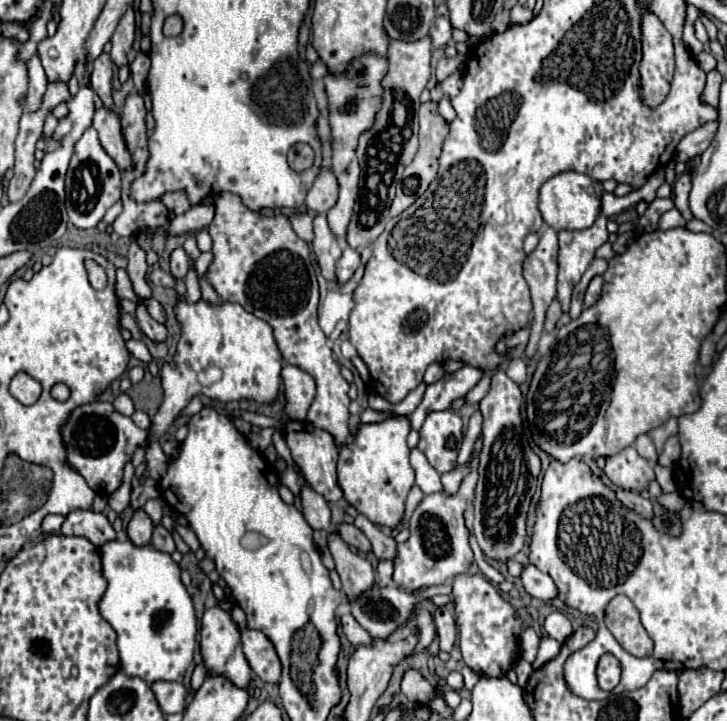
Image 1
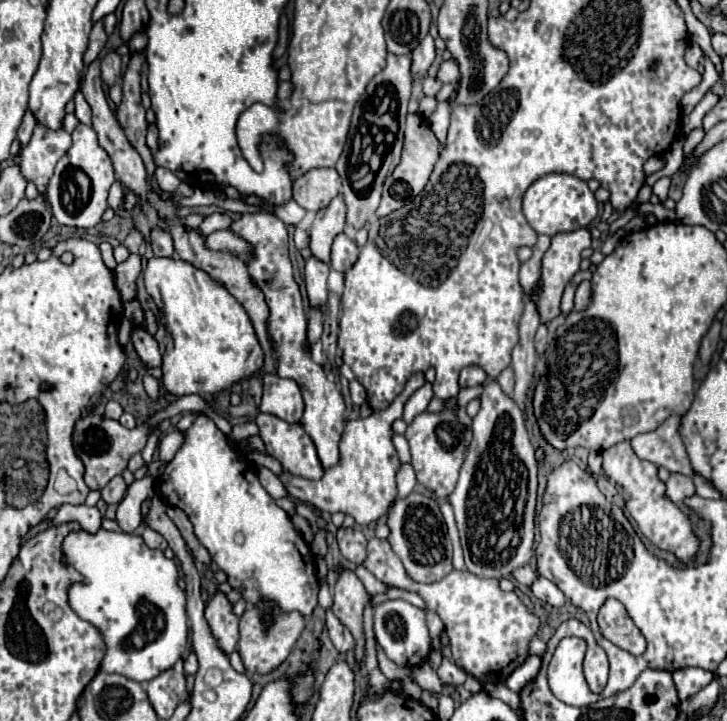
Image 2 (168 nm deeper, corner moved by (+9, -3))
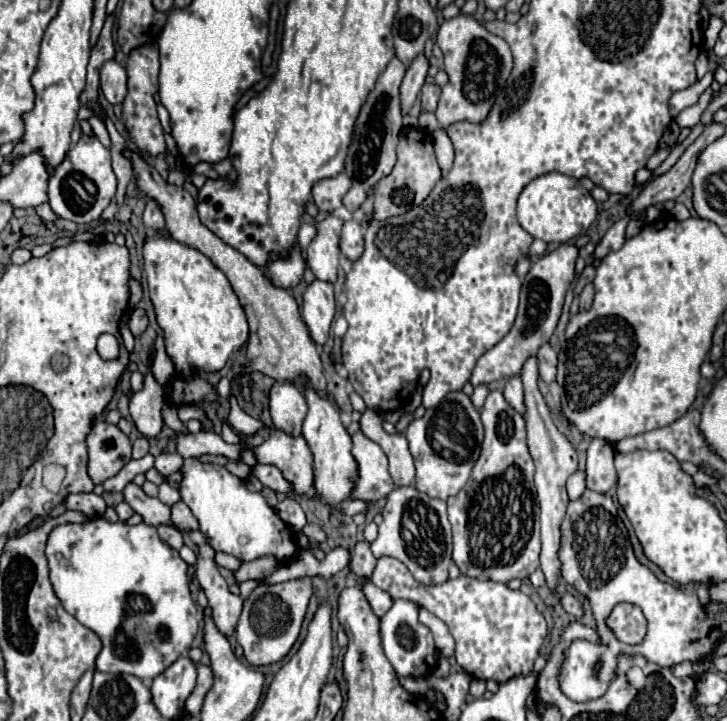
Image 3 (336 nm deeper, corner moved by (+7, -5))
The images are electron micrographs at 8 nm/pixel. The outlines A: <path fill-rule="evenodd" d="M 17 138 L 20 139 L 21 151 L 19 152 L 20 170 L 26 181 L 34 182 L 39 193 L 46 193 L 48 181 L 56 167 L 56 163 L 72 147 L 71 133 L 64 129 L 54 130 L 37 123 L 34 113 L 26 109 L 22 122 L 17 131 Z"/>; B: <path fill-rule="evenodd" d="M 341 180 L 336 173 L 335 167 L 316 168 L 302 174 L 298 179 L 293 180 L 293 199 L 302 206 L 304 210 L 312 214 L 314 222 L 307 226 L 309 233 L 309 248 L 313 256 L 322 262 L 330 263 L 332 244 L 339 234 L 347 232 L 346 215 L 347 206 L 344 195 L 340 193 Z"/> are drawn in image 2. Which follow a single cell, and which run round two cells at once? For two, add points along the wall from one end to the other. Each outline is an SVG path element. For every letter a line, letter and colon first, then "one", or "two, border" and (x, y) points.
A: two, border (37, 123), (33, 127), (29, 140), (23, 148)
B: two, border (339, 193), (326, 207), (316, 211), (313, 215)

